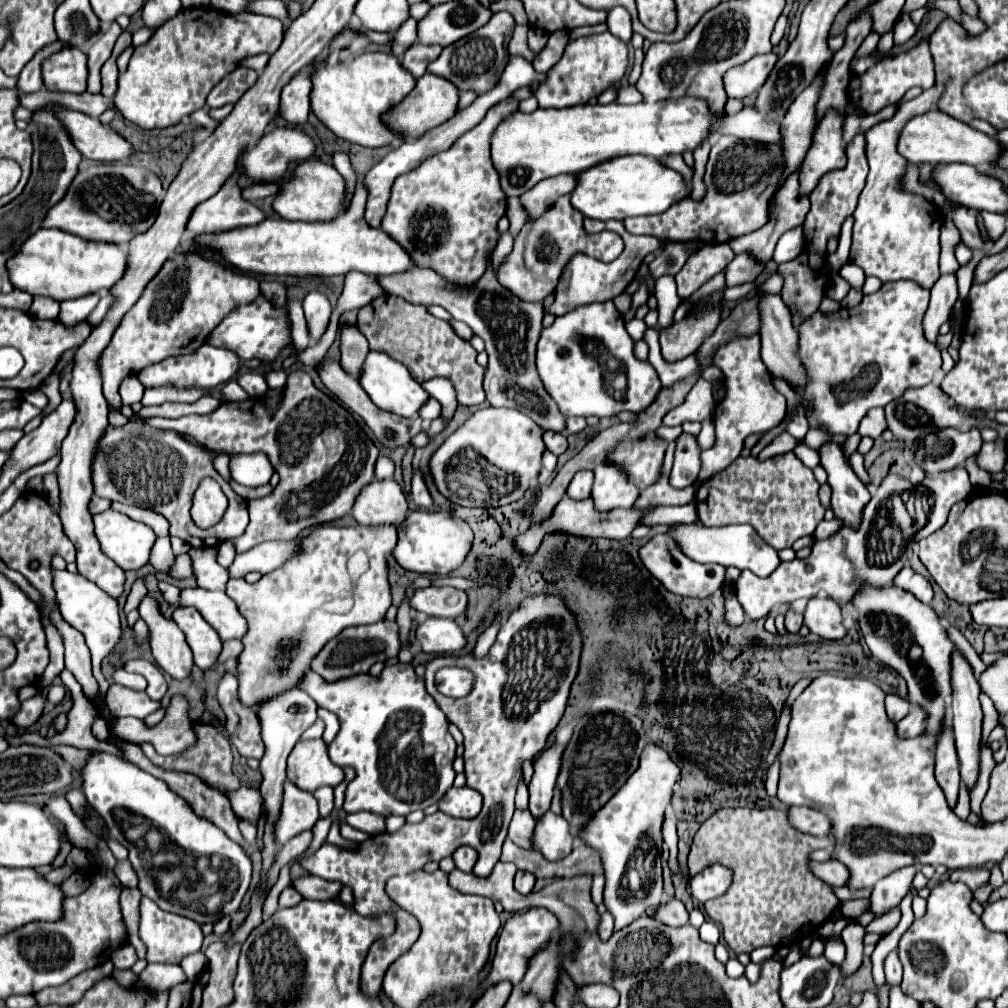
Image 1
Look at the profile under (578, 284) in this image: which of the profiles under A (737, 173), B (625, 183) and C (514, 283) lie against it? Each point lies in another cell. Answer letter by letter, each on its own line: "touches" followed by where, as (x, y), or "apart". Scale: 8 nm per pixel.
A: touches (639, 234)
B: touches (602, 220)
C: touches (589, 255)

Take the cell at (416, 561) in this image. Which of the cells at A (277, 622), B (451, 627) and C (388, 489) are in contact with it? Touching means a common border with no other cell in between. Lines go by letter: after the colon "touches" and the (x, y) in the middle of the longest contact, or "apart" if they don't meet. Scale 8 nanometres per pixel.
A: touches (397, 540)
B: apart
C: touches (405, 519)

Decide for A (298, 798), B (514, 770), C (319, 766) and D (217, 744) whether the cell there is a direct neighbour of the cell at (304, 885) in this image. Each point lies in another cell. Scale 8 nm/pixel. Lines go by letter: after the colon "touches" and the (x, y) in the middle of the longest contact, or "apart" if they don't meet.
A: apart
B: touches (326, 879)
C: apart
D: apart

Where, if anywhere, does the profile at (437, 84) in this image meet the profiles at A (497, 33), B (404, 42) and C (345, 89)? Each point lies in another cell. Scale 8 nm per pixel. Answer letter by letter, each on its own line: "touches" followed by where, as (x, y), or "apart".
A: touches (446, 79)
B: apart
C: touches (393, 109)

